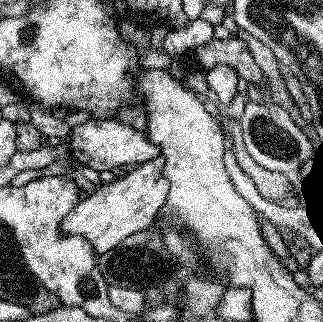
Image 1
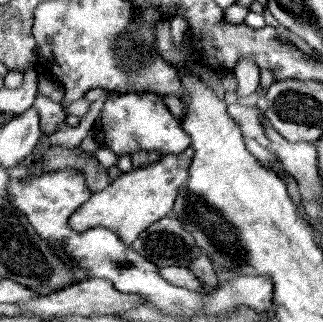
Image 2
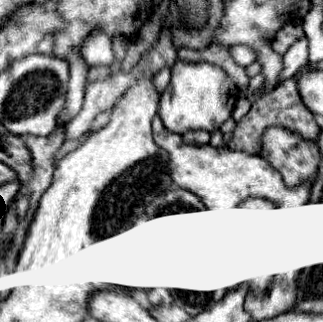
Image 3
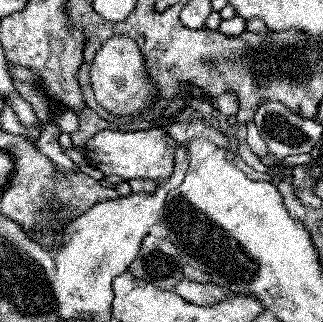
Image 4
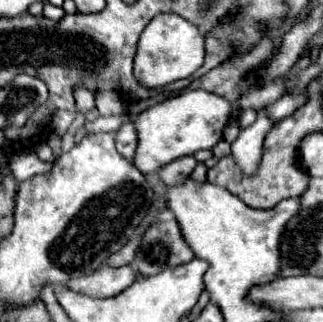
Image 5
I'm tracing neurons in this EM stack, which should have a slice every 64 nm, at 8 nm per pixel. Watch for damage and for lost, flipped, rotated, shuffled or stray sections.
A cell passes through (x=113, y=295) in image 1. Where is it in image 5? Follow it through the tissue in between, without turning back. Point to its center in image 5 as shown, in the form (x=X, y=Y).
(x=108, y=281)

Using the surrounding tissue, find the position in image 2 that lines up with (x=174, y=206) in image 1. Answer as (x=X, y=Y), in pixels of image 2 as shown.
(x=196, y=200)

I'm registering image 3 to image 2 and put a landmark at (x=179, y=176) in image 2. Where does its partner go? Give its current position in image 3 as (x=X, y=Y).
(x=164, y=149)

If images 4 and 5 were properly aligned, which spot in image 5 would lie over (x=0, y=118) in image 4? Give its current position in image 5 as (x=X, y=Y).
(x=317, y=90)

